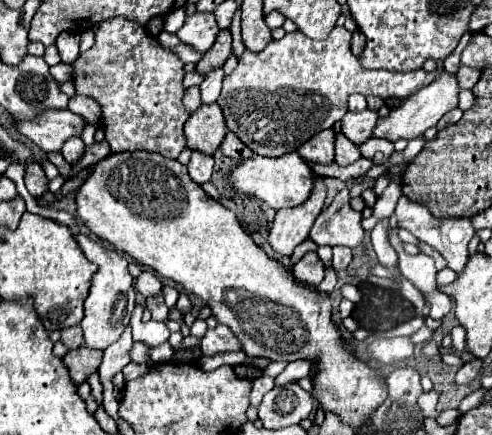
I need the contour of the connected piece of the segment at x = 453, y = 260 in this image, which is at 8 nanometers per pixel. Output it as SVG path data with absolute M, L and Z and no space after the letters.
M400 196L400 200L398 200L396 218L398 218L400 228L410 230L418 240L422 240L422 242L430 244L434 250L438 250L438 252L446 258L448 268L456 270L458 274L462 272L462 266L466 266L466 262L468 262L468 250L466 250L466 246L468 246L470 238L472 238L475 233L474 226L470 224L468 218L456 218L456 220L450 220L450 218L446 218L446 220L434 218L434 216L426 210L426 206L422 206L422 204L418 204L418 202L406 198L406 196Z

